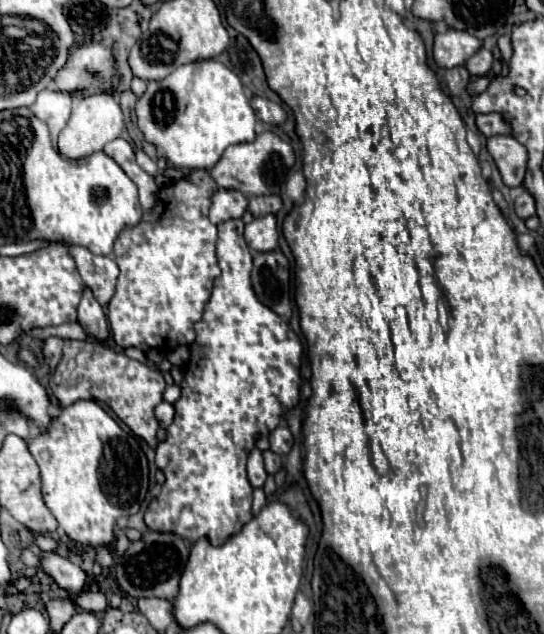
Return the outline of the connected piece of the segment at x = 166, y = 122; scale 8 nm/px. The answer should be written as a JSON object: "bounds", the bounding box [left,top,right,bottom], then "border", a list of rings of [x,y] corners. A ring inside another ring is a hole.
{"bounds":[135,59,257,169],"border":[[[213,59],[203,63],[201,61],[187,63],[183,67],[177,67],[167,79],[147,83],[145,95],[137,99],[135,113],[139,119],[139,129],[143,131],[145,139],[153,143],[157,151],[163,157],[167,157],[175,167],[183,169],[213,169],[229,145],[251,143],[257,137],[255,135],[257,117],[249,107],[239,77],[223,63]]]}

